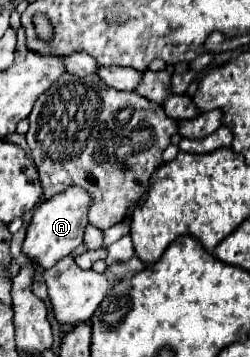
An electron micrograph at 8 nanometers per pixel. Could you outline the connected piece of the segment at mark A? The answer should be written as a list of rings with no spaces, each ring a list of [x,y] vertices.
[[[70,187],[70,189],[62,191],[62,195],[56,195],[54,199],[44,201],[34,211],[32,221],[26,229],[22,253],[42,269],[50,269],[62,257],[68,257],[72,253],[72,249],[76,249],[82,243],[84,227],[88,225],[88,219],[86,219],[88,205],[90,205],[90,195],[86,195],[86,191],[82,191],[82,187]]]

